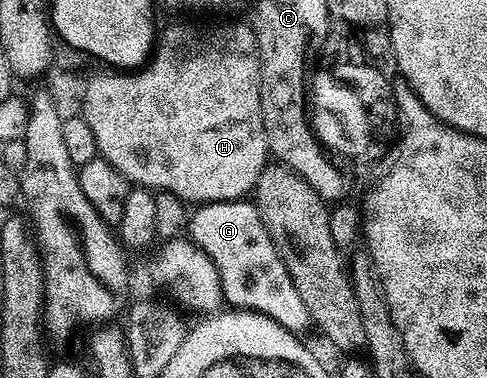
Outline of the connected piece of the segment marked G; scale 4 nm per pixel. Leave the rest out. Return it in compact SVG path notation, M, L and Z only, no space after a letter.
M243 198L197 205L188 216L188 239L214 264L218 271L221 299L225 303L227 300L230 303L227 305L231 309L259 312L295 334L302 334L306 327L308 329L311 327L312 321L308 314L308 306L304 306L300 293L296 290L296 282L292 282L292 278L288 274L288 266L284 266L284 262L280 258L280 254L260 218L257 204Z

